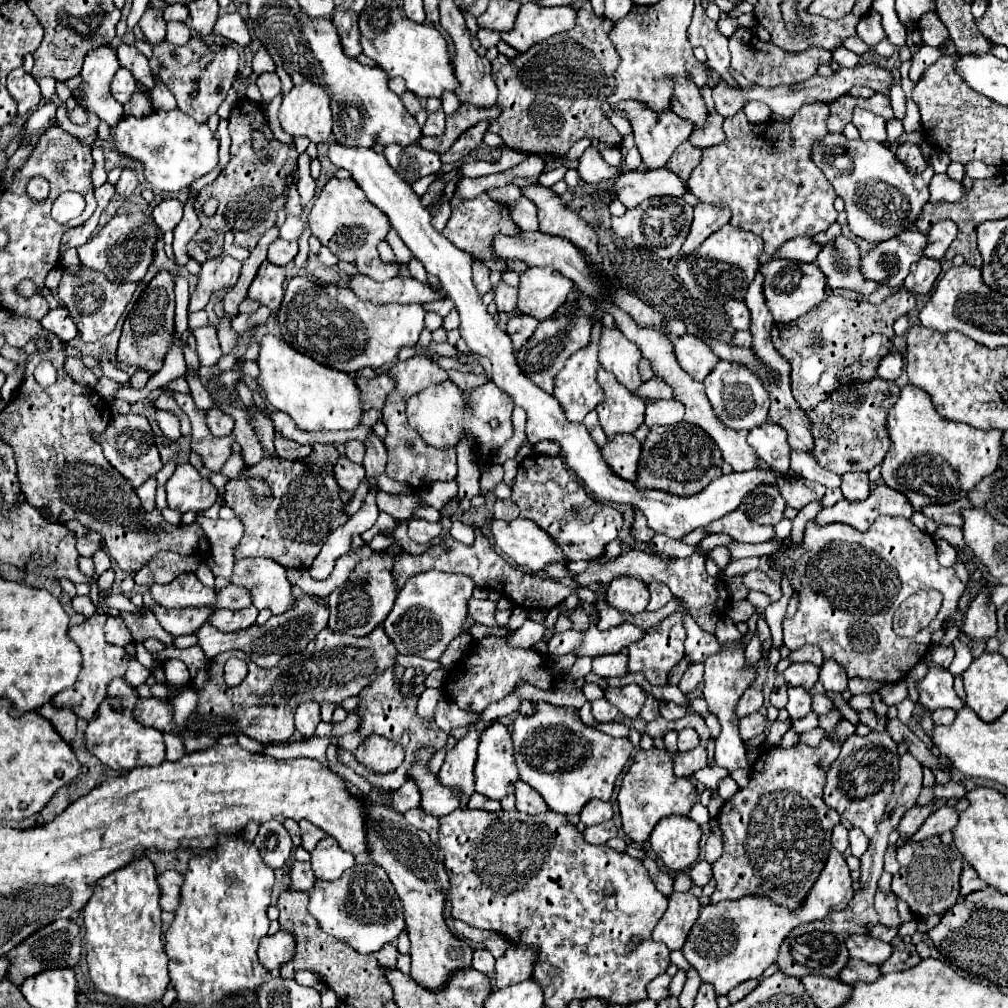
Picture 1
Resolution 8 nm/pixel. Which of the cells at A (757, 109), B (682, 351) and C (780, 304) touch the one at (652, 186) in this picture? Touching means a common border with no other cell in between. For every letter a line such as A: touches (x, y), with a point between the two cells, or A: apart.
A: apart
B: apart
C: apart

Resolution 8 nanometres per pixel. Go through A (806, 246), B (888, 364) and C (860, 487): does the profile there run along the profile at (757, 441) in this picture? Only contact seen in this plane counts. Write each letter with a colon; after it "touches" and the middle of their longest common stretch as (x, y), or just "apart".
A: apart
B: apart
C: apart

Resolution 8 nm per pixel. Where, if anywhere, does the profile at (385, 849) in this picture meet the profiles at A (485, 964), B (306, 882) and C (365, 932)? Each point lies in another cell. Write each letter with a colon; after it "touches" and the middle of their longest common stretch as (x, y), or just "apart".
A: touches (472, 958)
B: apart
C: touches (396, 892)

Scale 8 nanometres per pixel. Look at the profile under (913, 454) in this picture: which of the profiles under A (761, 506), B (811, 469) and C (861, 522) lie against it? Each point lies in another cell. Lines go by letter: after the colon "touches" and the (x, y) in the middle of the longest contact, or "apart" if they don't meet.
A: apart
B: apart
C: touches (900, 492)

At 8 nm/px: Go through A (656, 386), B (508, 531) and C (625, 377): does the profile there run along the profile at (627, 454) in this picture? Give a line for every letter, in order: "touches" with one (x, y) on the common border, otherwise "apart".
A: apart
B: apart
C: apart

